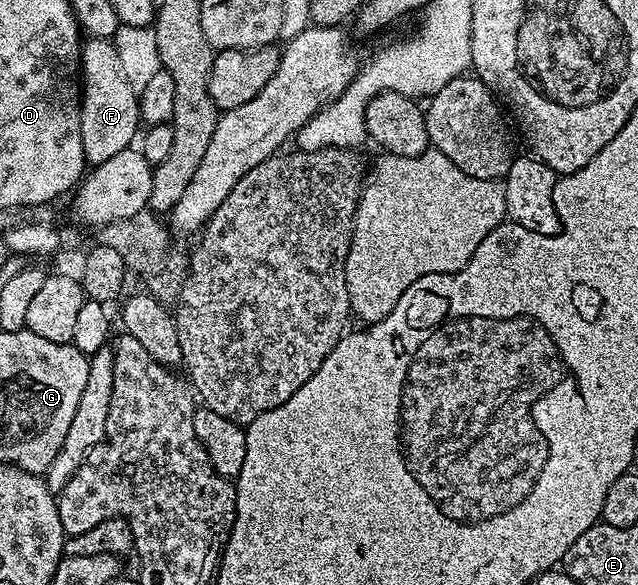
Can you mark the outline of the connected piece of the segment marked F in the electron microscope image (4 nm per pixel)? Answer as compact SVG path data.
M88 38L79 52L79 69L81 145L88 164L104 163L109 161L109 157L128 150L134 144L131 143L134 139L136 142L141 131L140 96L133 89L133 85L129 85L125 69L121 69L121 57L117 57L117 49L110 38Z

